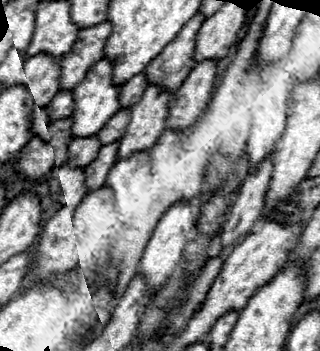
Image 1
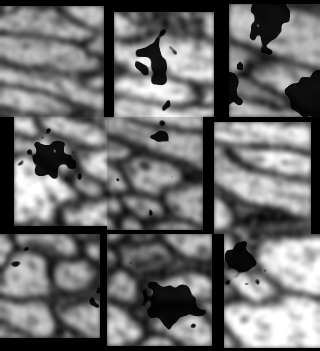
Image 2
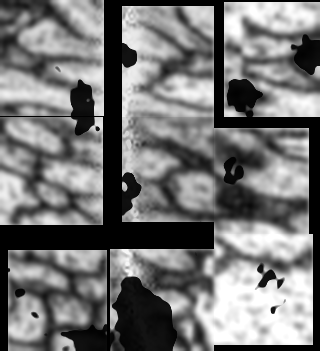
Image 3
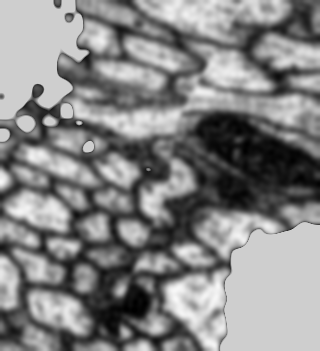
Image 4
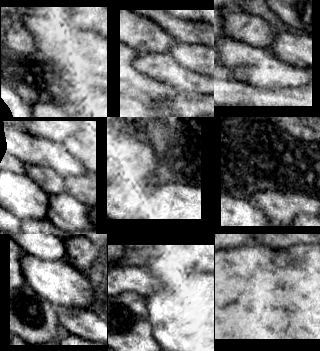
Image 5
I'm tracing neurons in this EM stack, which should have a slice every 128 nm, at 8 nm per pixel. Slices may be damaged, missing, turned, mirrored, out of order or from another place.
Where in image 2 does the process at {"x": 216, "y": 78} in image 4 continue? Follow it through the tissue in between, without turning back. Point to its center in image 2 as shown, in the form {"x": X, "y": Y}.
{"x": 154, "y": 89}

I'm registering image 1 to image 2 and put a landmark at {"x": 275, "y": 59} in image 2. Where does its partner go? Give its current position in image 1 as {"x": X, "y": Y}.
{"x": 254, "y": 277}

